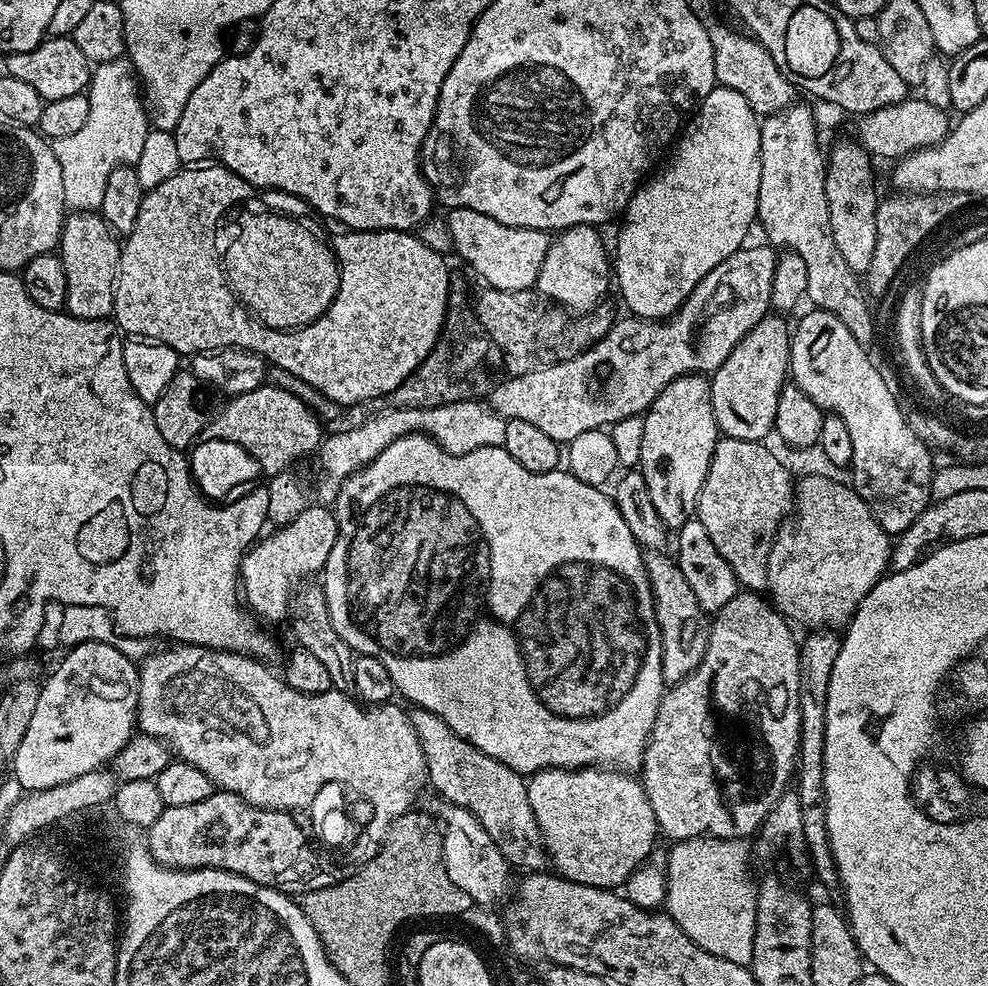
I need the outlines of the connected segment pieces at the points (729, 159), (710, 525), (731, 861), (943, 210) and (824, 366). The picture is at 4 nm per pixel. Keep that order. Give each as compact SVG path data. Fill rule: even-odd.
M719 86L710 90L687 121L682 135L675 141L675 148L676 153L669 158L668 165L636 189L622 213L624 225L616 236L614 284L620 287L621 298L632 311L629 313L641 320L666 320L677 312L694 286L698 286L718 262L726 262L730 254L745 247L747 240L744 239L752 224L754 228L757 223L758 186L762 182L760 120L738 90Z
M724 436L717 439L716 449L712 455L712 465L708 471L706 482L700 491L698 501L698 518L702 526L706 526L714 546L718 546L718 554L730 562L730 570L734 570L736 583L741 589L763 593L768 588L768 555L776 543L784 519L789 519L794 508L794 479L788 468L768 449L767 443L758 440L743 440Z
M697 836L695 840L678 840L668 852L666 912L686 935L702 950L723 960L748 966L754 950L756 929L757 885L752 884L752 872L748 863L754 860L749 845L744 840L719 840L713 836Z
M965 193L947 194L892 194L889 200L881 199L876 206L878 242L874 242L874 258L866 273L866 291L869 297L884 296L900 267L916 252L916 247L943 222L952 216L966 201Z
M821 308L808 310L794 324L790 335L791 383L799 386L802 394L825 414L846 422L846 430L850 430L854 442L851 487L868 503L868 509L882 530L889 537L899 536L933 503L933 449L913 430L909 417L904 417L891 386L868 357L869 349L846 330L846 325L837 316Z

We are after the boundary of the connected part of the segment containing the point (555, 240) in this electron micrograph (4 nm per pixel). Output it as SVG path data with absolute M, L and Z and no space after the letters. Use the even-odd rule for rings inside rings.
M578 224L555 233L542 260L542 270L538 270L535 291L572 314L591 313L607 294L608 284L610 288L610 252L604 249L604 240L596 232L593 225Z

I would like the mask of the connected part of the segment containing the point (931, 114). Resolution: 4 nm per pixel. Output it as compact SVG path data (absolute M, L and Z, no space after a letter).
M909 98L882 106L873 112L863 113L856 124L855 139L868 151L873 158L881 156L884 160L899 161L911 152L917 152L919 148L929 148L939 144L950 131L949 113L943 108L931 105L923 98Z

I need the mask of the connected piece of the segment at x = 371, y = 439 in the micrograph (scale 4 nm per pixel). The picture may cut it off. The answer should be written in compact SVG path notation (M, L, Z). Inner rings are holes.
M468 400L458 403L446 403L430 408L390 408L383 407L379 412L371 413L357 429L345 433L329 433L318 449L320 466L323 471L316 484L317 501L330 504L335 501L340 486L353 473L360 471L374 460L390 443L398 437L413 432L430 436L444 452L461 456L476 449L503 447L506 438L506 419L498 415L489 405L482 403L480 412L468 412ZM496 422L496 424L492 424Z

